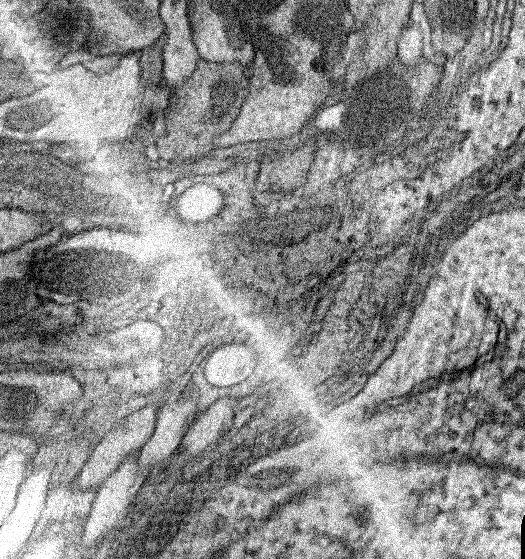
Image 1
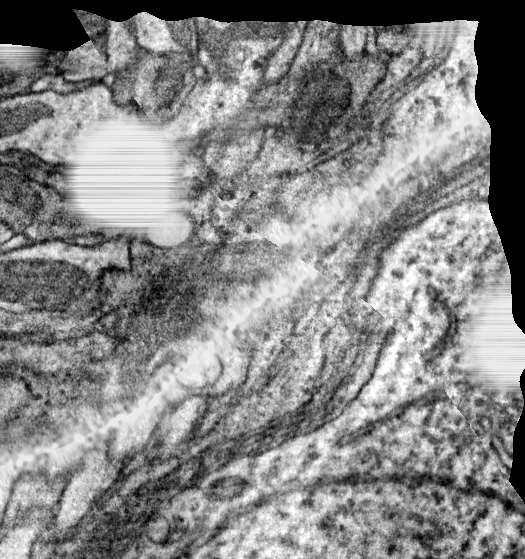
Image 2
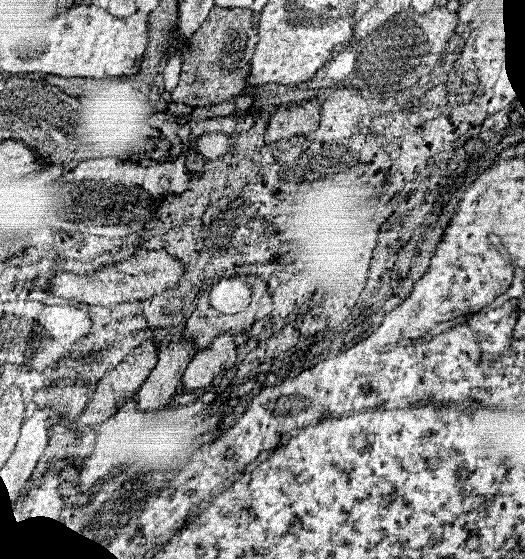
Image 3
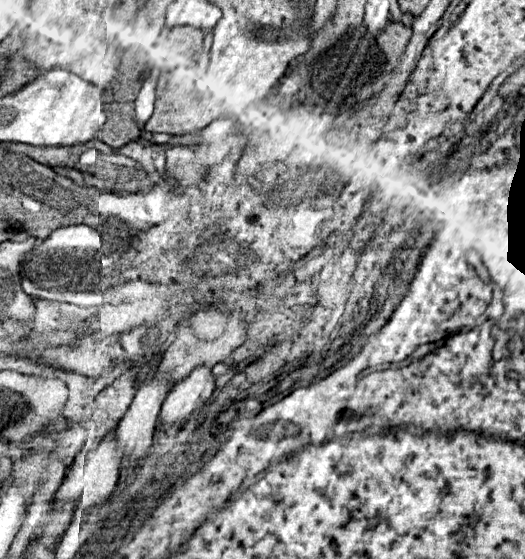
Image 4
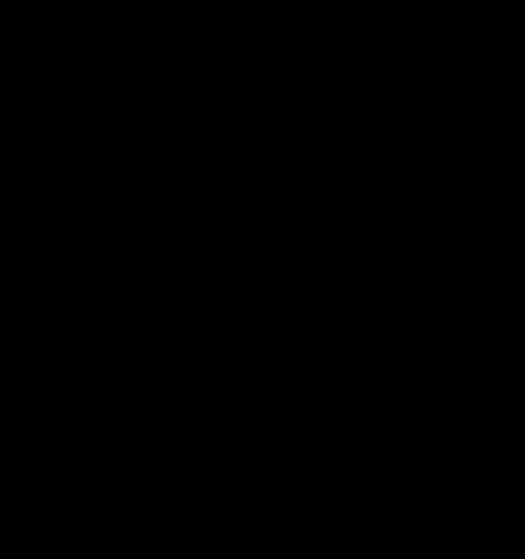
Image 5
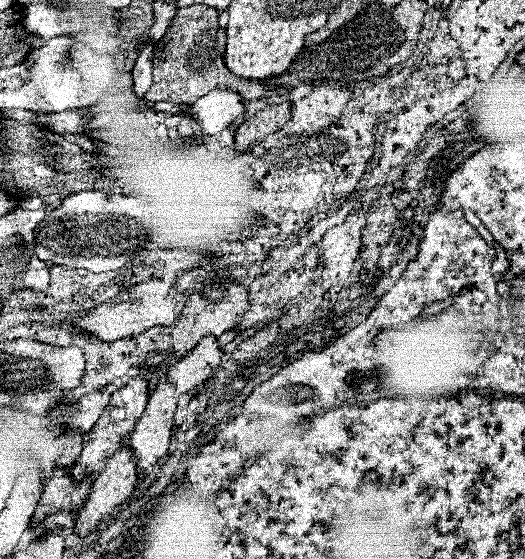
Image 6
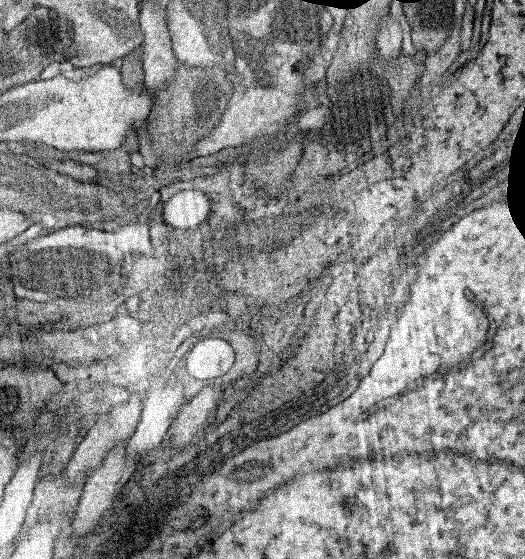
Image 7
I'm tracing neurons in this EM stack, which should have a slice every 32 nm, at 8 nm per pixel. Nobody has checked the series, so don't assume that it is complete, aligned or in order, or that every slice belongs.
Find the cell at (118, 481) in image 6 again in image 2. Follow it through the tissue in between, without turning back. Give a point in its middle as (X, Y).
(99, 471)

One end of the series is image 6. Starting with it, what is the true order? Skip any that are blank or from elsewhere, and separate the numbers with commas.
6, 4, 3, 1, 7, 2

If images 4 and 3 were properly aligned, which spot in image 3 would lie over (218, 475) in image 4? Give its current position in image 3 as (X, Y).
(236, 448)

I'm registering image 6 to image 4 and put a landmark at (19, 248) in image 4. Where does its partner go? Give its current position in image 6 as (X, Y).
(31, 215)

